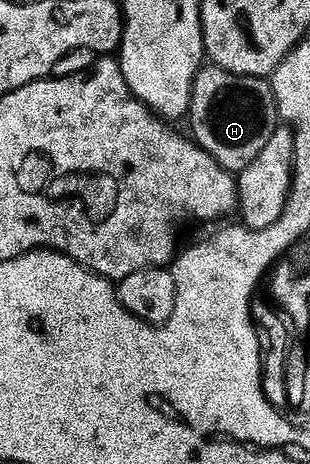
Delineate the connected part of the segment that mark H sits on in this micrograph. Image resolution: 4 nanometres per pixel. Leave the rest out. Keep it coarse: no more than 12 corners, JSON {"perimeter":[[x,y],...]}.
{"perimeter":[[201,66],[186,124],[241,172],[278,127],[272,85]]}

